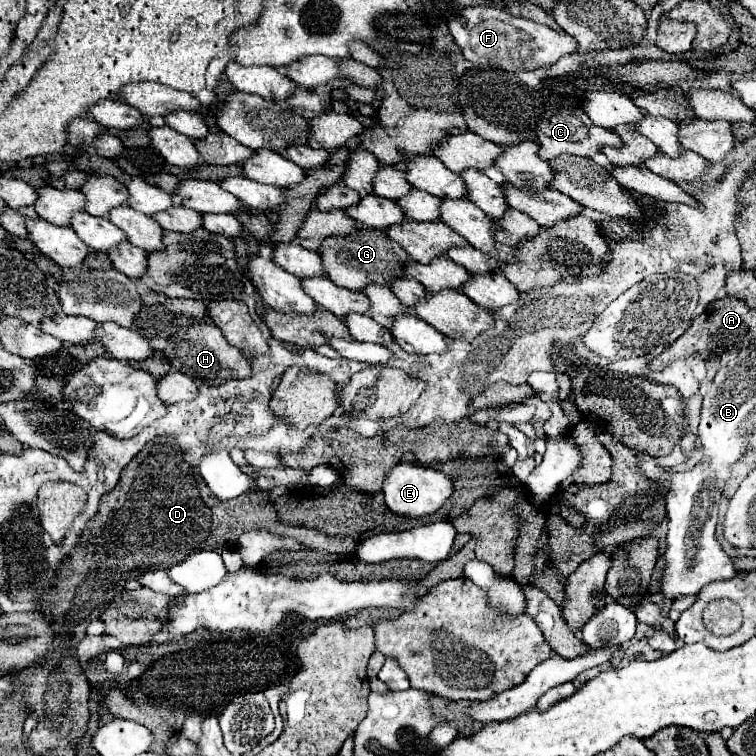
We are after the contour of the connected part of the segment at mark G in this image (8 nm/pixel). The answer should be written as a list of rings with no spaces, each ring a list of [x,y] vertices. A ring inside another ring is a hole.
[[[361,225],[349,237],[325,237],[321,241],[321,249],[317,251],[321,261],[325,263],[325,275],[339,287],[361,291],[365,285],[389,285],[391,279],[403,275],[403,267],[409,261],[405,249],[401,249],[395,241],[391,241],[383,231],[369,229]]]

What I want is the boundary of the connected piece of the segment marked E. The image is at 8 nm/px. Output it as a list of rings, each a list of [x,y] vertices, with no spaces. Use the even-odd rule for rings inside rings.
[[[401,461],[387,473],[383,481],[383,493],[385,493],[385,503],[391,511],[407,517],[423,517],[435,513],[449,499],[449,495],[453,493],[453,483],[445,473],[433,467]]]

